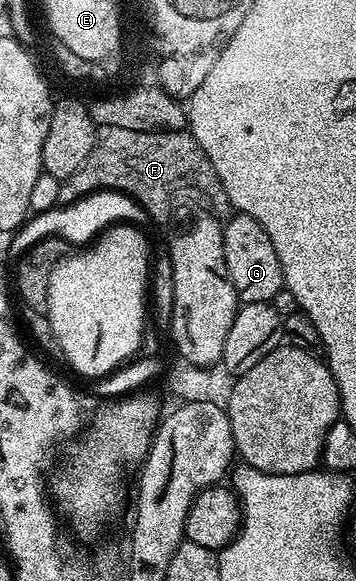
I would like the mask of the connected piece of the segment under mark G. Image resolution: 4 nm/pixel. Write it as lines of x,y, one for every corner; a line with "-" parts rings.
234,212
224,222
220,230
223,235
223,259
227,263
227,275
231,279
231,287
235,291
241,305
249,303
272,302
283,293
285,280
279,263
279,255
275,255
275,247
271,247
271,239
267,239
267,231
251,215

